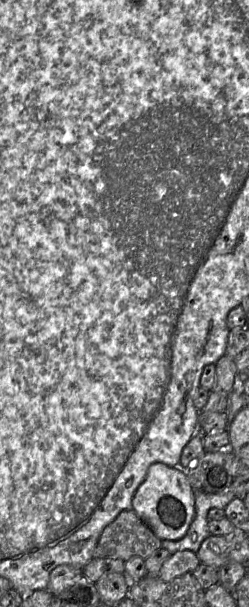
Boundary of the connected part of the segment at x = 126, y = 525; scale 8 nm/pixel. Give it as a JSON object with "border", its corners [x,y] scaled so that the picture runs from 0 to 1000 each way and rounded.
{"border":[[[534,839],[490,842],[410,876],[373,919],[574,921],[651,901],[647,891]]]}

